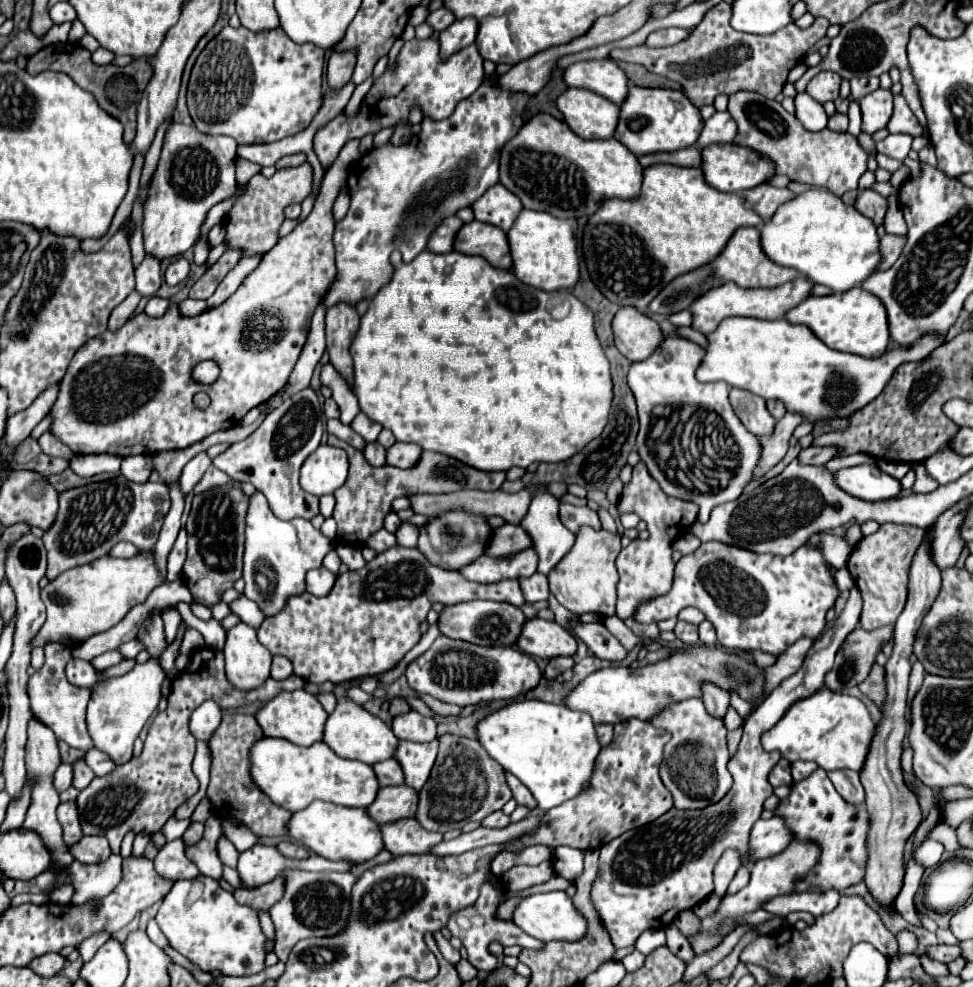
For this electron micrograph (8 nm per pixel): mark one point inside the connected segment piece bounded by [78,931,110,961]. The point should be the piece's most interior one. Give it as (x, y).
(88, 947)

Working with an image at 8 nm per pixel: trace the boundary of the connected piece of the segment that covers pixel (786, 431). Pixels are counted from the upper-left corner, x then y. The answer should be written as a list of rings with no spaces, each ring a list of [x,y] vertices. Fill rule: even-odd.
[[[786,413],[782,419],[776,421],[772,437],[758,437],[758,441],[762,445],[762,457],[758,461],[758,469],[754,469],[752,481],[764,477],[772,467],[776,467],[784,459],[794,429],[804,421],[806,419],[798,417],[798,413]]]

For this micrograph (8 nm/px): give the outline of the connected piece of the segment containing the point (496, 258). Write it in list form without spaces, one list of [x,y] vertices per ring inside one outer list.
[[[480,221],[464,223],[454,237],[454,251],[486,257],[486,261],[490,261],[490,265],[494,267],[502,269],[512,267],[506,233],[490,223]]]

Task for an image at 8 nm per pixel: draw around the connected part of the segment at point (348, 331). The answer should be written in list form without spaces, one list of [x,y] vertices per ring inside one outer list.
[[[346,303],[336,305],[326,313],[326,349],[332,367],[344,377],[346,383],[350,383],[352,377],[352,357],[348,349],[358,331],[358,323],[360,317],[356,309]]]

